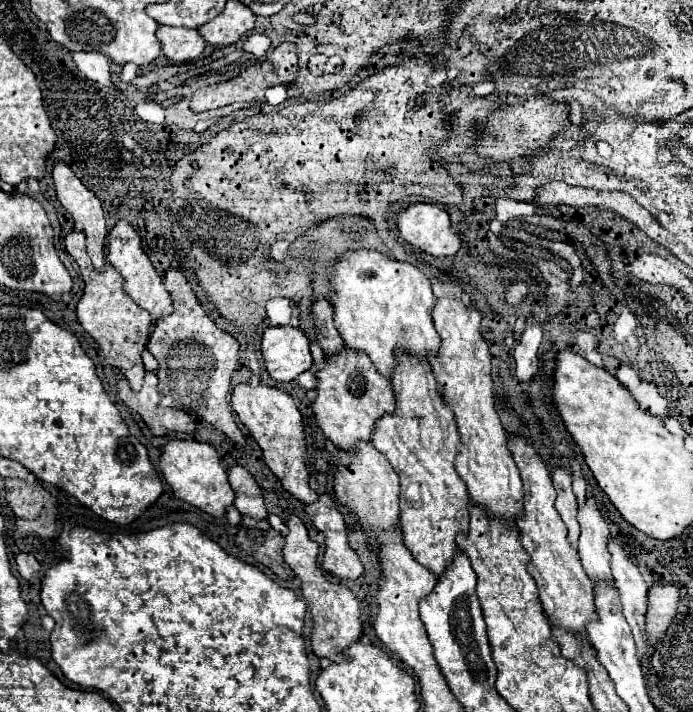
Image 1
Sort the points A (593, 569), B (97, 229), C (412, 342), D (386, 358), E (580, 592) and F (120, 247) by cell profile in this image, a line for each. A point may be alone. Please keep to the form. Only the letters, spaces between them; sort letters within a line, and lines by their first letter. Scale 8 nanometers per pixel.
A
B
C D
E
F

